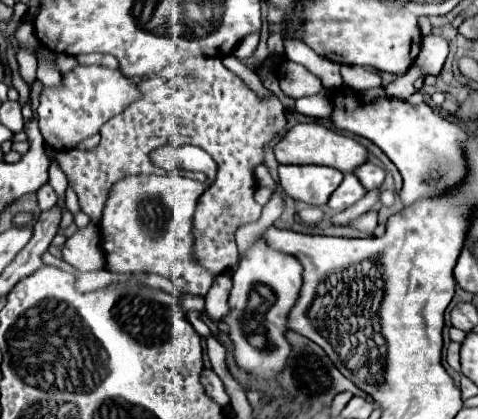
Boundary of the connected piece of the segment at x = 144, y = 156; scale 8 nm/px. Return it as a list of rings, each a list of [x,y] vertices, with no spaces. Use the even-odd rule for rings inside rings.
[[[193,57],[193,59],[187,59],[183,65],[185,65],[185,73],[179,75],[179,79],[175,79],[173,85],[171,81],[163,83],[163,93],[161,93],[161,87],[157,87],[151,93],[147,93],[141,101],[135,101],[133,105],[129,105],[123,113],[109,119],[99,131],[101,141],[97,147],[89,151],[79,151],[79,149],[61,151],[57,155],[57,161],[59,161],[59,167],[65,171],[65,175],[73,175],[73,190],[79,197],[79,207],[90,217],[91,223],[97,226],[107,193],[111,189],[109,185],[113,185],[125,175],[159,173],[159,167],[151,163],[149,153],[169,143],[171,133],[183,133],[183,137],[191,137],[189,143],[201,147],[203,151],[209,151],[209,155],[217,163],[217,179],[201,195],[193,217],[195,253],[209,271],[213,269],[213,273],[223,273],[237,261],[237,245],[235,245],[237,227],[245,223],[253,223],[261,215],[261,205],[253,199],[255,167],[265,161],[265,145],[273,141],[285,129],[287,119],[285,119],[283,105],[277,97],[269,97],[267,101],[261,101],[255,95],[255,91],[251,91],[239,75],[235,75],[221,63],[219,57]]]

